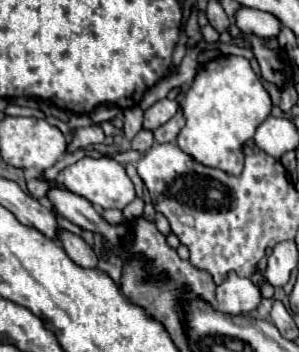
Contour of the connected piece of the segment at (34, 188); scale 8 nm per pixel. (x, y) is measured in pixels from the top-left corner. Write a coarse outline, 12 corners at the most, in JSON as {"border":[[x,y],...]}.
{"border":[[75,151],[51,169],[27,177],[29,195],[45,197],[49,181],[55,181],[65,165],[83,155],[101,157],[97,151]]}

